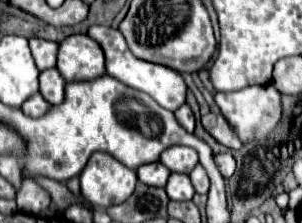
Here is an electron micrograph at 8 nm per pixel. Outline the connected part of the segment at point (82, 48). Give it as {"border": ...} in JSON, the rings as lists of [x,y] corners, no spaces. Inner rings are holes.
{"border":[[[69,35],[59,43],[57,69],[65,81],[101,77],[105,73],[103,49],[89,35]]]}

